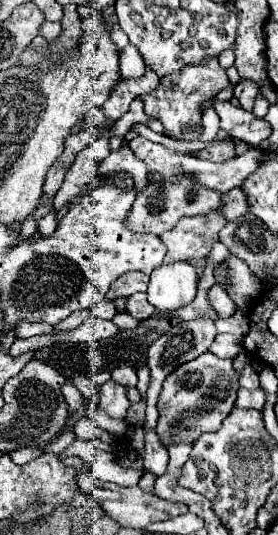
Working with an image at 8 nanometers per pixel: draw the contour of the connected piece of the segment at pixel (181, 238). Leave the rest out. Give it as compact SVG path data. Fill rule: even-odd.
M210 211L206 215L182 217L170 231L160 235L168 253L164 263L202 259L210 253L214 241L218 241L218 231L226 225L222 215Z

